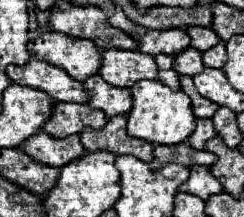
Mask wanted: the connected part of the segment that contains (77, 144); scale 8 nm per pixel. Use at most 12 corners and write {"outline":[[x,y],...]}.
{"outline":[[43,131],[21,149],[51,167],[85,155],[79,135],[51,139]]}

